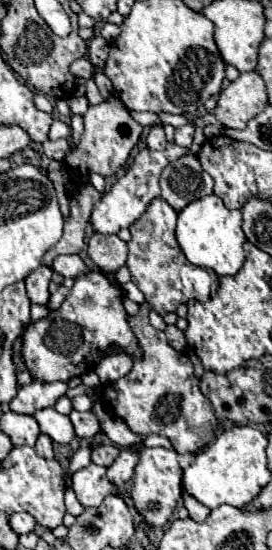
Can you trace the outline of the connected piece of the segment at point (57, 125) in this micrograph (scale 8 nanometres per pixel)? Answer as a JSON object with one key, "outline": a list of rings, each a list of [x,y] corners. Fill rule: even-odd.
{"outline":[[[53,120],[51,124],[51,130],[49,130],[49,140],[59,140],[59,138],[67,138],[71,134],[69,126],[61,120]]]}

